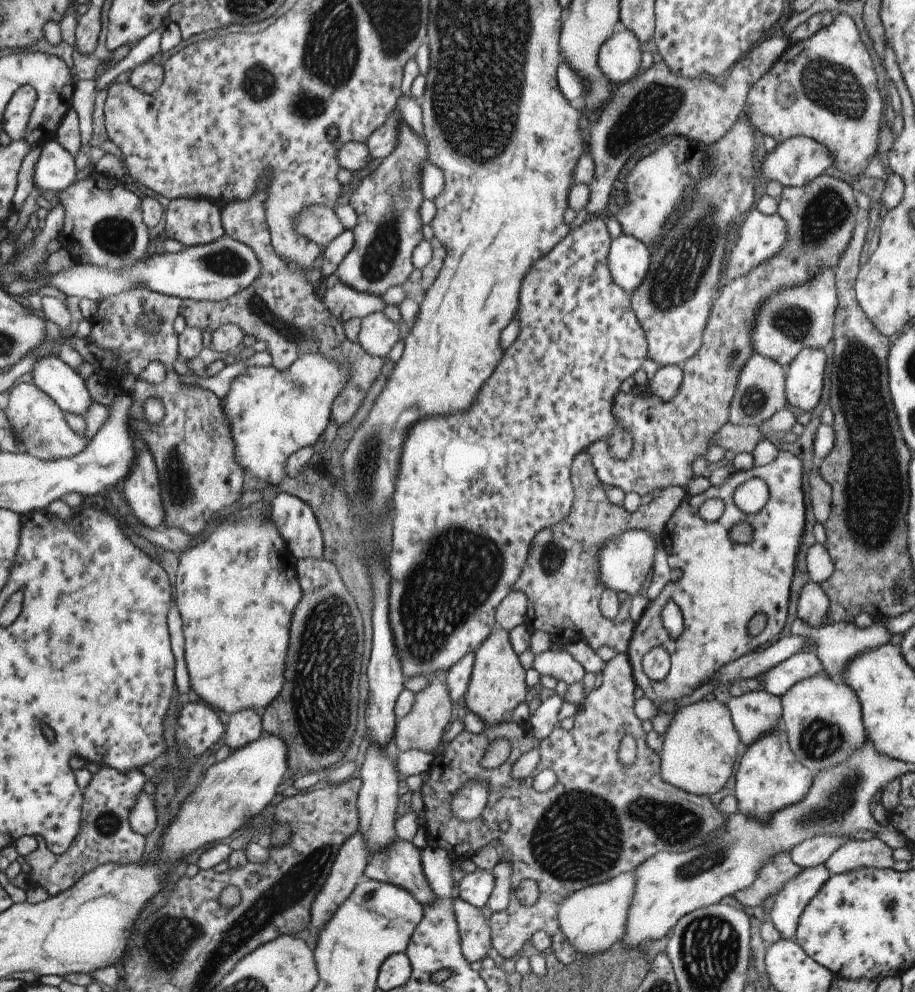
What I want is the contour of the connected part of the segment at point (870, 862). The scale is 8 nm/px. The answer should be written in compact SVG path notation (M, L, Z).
M873 836L870 839L844 842L823 863L829 874L839 874L858 868L891 869L891 845L886 839Z

